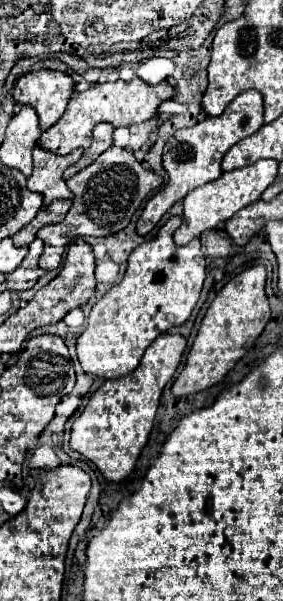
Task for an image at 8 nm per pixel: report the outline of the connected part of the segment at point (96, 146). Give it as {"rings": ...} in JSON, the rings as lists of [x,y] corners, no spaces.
{"rings":[[[103,122],[103,124],[97,124],[97,126],[95,126],[91,146],[83,152],[83,156],[79,158],[79,162],[75,162],[73,166],[69,166],[69,168],[63,172],[65,180],[73,178],[79,170],[83,170],[83,168],[87,168],[89,164],[93,164],[93,162],[95,162],[95,158],[97,158],[101,152],[105,152],[105,150],[113,144],[113,130],[115,130],[115,128],[113,128],[111,124],[107,124],[107,122]]]}

